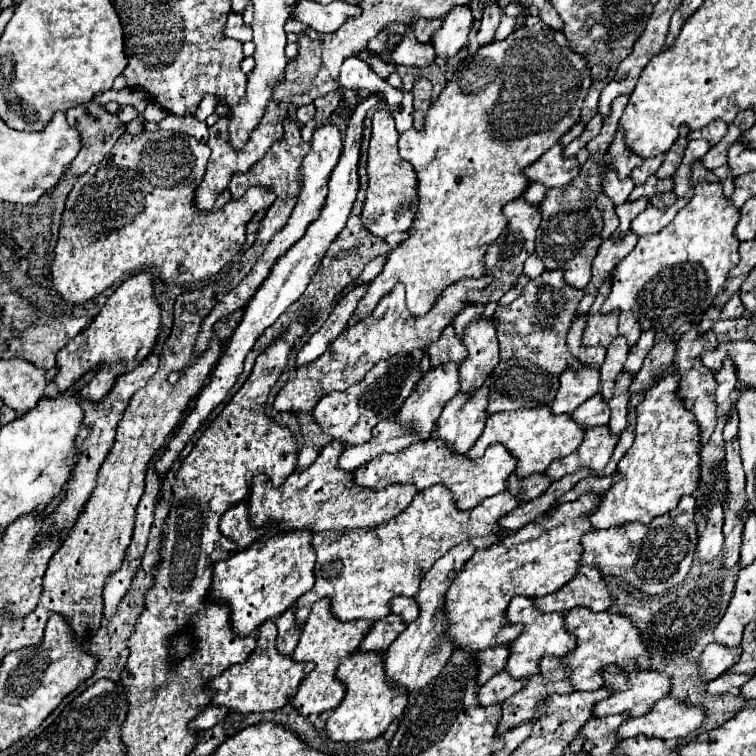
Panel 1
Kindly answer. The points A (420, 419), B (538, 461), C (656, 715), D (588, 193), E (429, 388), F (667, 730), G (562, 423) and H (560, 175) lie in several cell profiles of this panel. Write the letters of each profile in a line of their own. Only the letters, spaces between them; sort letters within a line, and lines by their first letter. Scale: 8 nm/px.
A E
B G
C F
D
H

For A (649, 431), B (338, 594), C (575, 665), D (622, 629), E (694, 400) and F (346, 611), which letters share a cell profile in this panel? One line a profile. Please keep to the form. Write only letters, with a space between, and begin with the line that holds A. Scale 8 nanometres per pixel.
A
B F
C D
E

